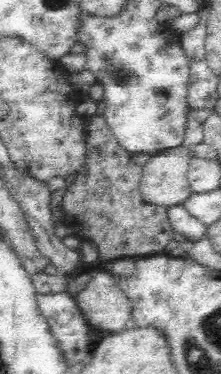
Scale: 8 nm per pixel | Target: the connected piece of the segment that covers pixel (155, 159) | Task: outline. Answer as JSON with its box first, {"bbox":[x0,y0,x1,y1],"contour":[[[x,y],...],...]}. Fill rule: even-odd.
{"bbox":[139,145,193,209],"contour":[[[182,145],[154,153],[143,165],[139,181],[141,200],[146,205],[166,209],[183,205],[193,192],[185,178],[192,156],[192,149]]]}

